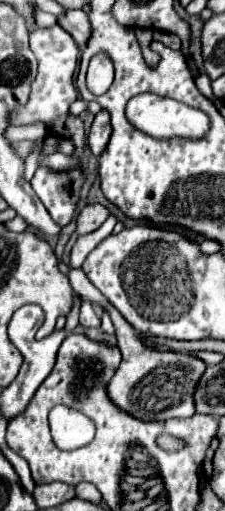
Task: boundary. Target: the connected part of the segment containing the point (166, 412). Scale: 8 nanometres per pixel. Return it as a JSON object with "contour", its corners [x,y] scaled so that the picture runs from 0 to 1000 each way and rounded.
{"contour":[[[338,524],[320,532],[302,532],[311,544],[311,560],[329,568],[329,575],[356,587],[391,587],[418,599],[444,599],[462,611],[480,611],[480,618],[507,630],[516,642],[516,661],[524,661],[524,681],[542,693],[542,708],[507,732],[507,744],[480,748],[471,767],[489,787],[507,787],[507,795],[524,795],[542,806],[640,822],[640,826],[720,826],[720,822],[756,822],[756,818],[836,818],[862,810],[862,759],[880,751],[880,740],[898,736],[916,712],[862,697],[836,693],[800,693],[800,689],[729,689],[729,685],[676,685],[658,677],[640,677],[613,658],[596,654],[587,638],[524,614],[524,607],[507,607],[507,599],[489,599],[489,591],[453,579],[453,571],[427,568],[427,560],[382,544],[382,536]]]}

